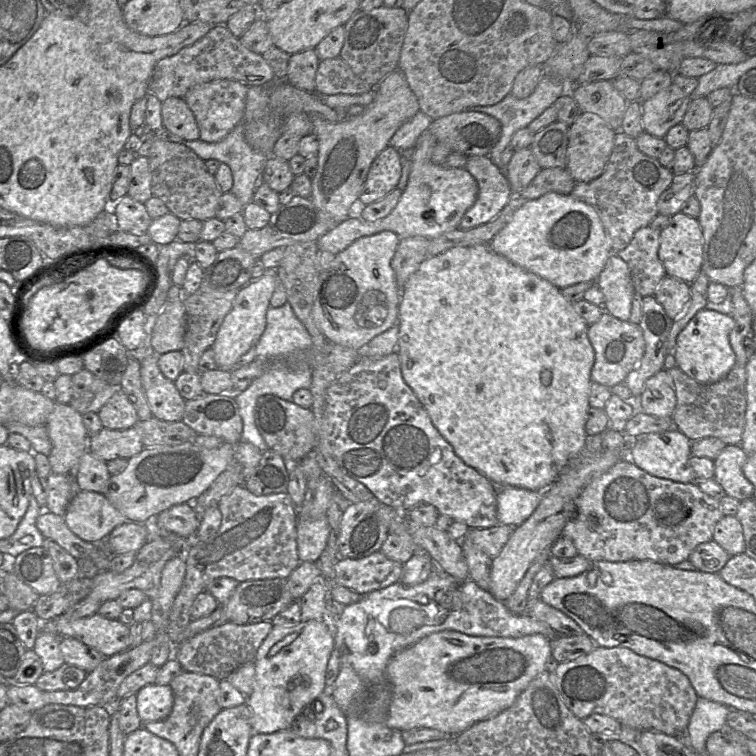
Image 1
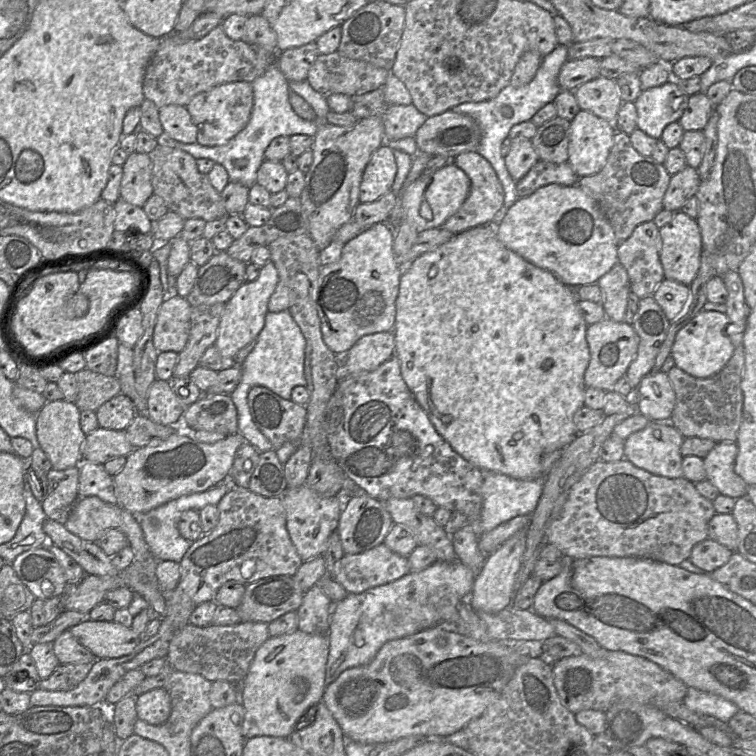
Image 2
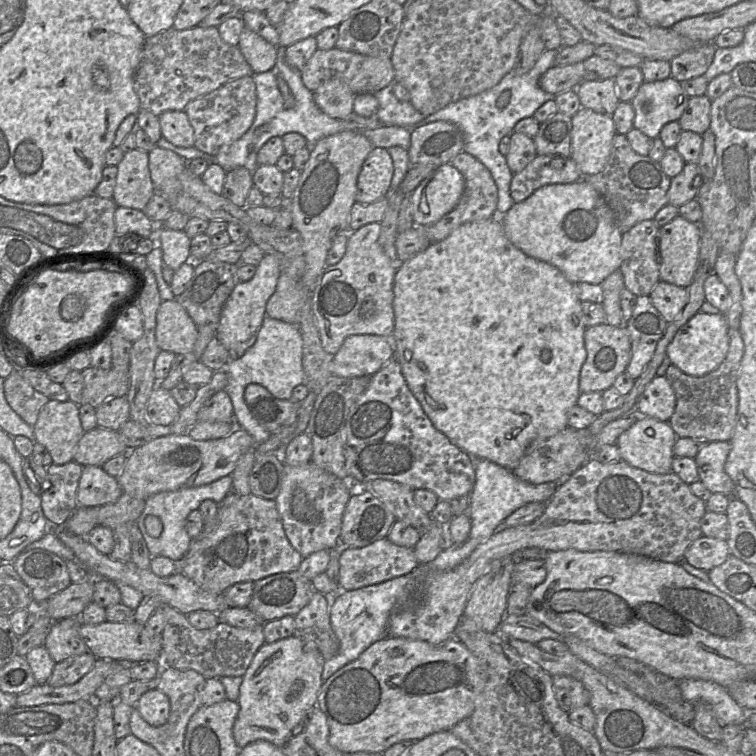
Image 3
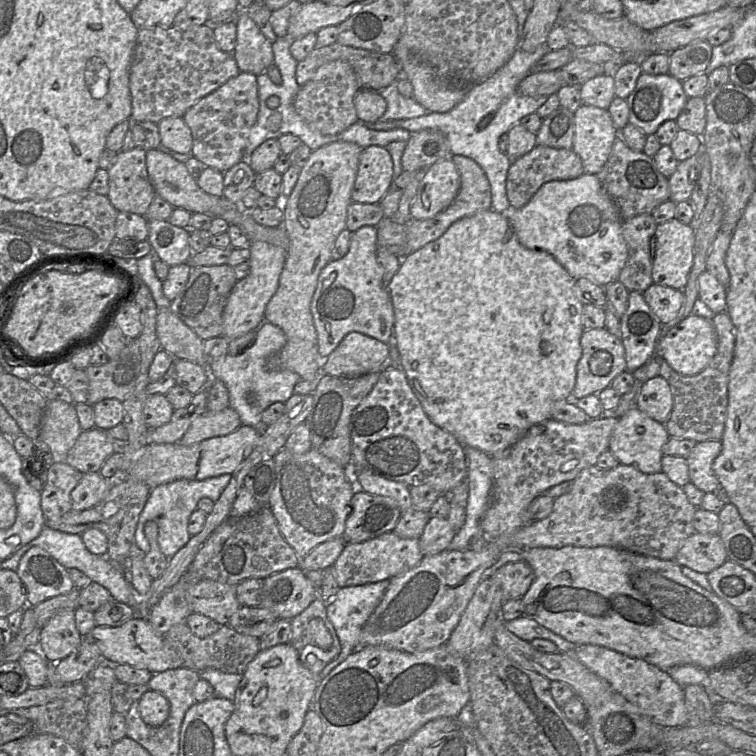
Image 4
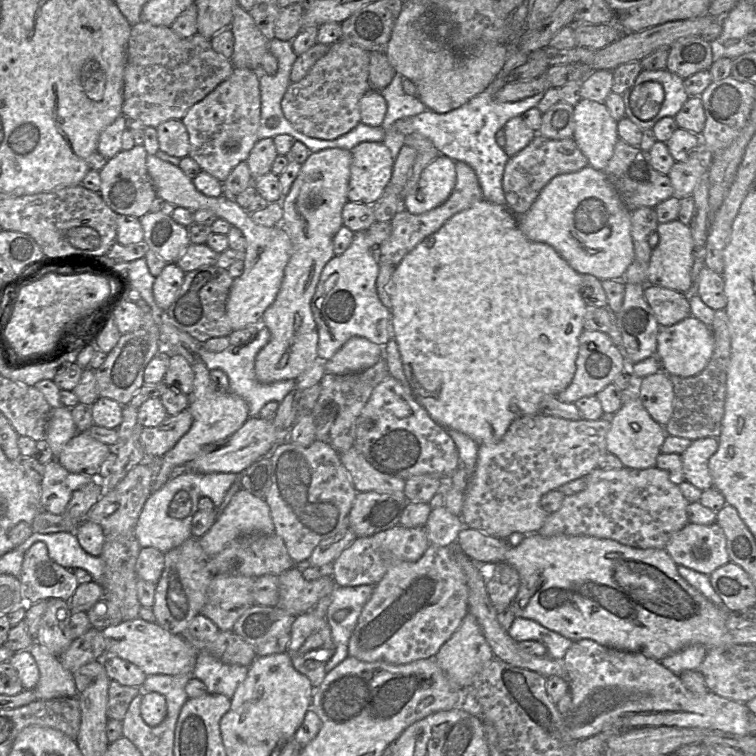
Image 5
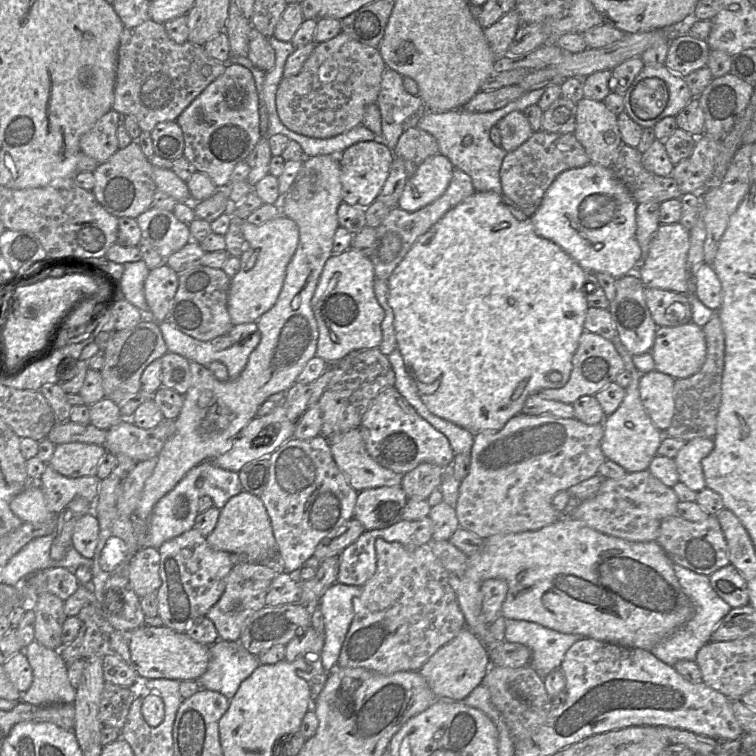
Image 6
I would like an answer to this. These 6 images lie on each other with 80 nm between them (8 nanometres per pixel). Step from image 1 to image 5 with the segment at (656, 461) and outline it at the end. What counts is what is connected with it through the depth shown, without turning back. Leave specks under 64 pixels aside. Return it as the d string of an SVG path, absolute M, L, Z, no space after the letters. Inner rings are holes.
M631 374L631 385L623 392L620 409L610 417L610 429L606 435L608 453L617 456L624 467L647 469L656 467L661 446L668 435L664 426L657 423L644 408L639 396L639 378Z

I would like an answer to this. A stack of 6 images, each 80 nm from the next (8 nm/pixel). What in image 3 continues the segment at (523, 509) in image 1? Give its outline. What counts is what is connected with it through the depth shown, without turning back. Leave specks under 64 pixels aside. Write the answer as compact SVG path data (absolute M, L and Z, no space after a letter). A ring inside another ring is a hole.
M475 459L474 466L475 484L469 497L468 511L471 521L470 535L464 543L452 544L447 548L447 554L462 556L462 560L488 541L505 519L517 509L531 502L547 503L560 485L560 482L530 484L517 478L511 470L486 459Z

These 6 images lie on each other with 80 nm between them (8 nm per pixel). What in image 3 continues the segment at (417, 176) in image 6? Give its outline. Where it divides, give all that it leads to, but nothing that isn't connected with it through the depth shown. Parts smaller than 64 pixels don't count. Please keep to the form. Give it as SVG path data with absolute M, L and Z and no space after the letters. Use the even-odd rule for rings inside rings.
M445 163L425 178L410 194L415 226L429 226L459 203L465 179L451 163Z

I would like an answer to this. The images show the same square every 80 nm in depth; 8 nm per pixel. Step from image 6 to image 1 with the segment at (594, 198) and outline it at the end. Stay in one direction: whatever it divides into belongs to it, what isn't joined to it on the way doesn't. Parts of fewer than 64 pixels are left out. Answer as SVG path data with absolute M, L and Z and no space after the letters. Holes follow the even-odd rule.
M549 192L527 200L490 242L495 253L549 281L559 289L593 282L613 254L610 239L596 210L572 194Z

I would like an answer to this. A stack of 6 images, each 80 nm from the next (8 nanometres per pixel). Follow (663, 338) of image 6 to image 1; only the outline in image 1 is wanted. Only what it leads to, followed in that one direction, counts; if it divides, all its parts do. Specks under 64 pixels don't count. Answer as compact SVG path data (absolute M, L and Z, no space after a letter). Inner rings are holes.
M707 308L699 311L678 335L674 349L677 367L702 384L723 379L737 362L729 341L729 334L734 328L735 321L731 315Z

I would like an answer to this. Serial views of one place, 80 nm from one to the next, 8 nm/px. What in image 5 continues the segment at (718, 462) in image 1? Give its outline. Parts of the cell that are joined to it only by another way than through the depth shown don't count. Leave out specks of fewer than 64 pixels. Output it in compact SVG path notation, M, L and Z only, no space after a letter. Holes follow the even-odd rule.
M714 437L700 438L691 442L681 454L685 481L701 491L713 487L709 460L717 451L718 446L718 439Z

